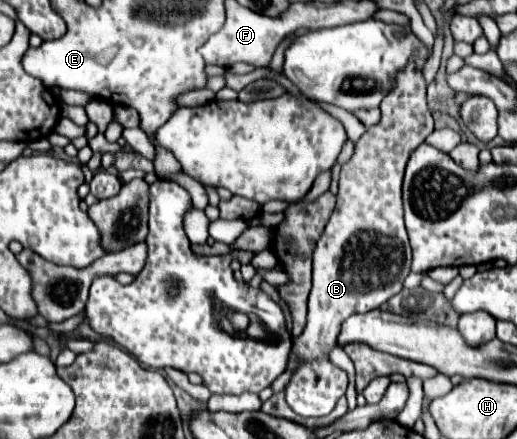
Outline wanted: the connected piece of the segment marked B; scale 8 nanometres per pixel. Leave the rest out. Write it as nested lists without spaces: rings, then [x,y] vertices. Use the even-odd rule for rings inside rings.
[[[408,63],[396,75],[396,85],[382,99],[380,111],[380,123],[368,127],[368,131],[356,143],[352,159],[340,171],[336,207],[312,253],[312,291],[308,299],[308,325],[300,337],[294,337],[292,345],[292,353],[300,359],[300,365],[292,371],[292,377],[284,389],[286,403],[294,413],[302,417],[328,415],[334,409],[336,401],[346,393],[348,373],[330,361],[330,351],[338,345],[342,321],[346,321],[346,317],[354,313],[368,313],[372,309],[378,309],[382,303],[386,303],[402,289],[402,283],[410,273],[412,253],[402,213],[402,177],[410,153],[420,143],[424,143],[426,137],[434,131],[434,121],[426,105],[426,81],[422,69],[416,69],[414,63]]]

